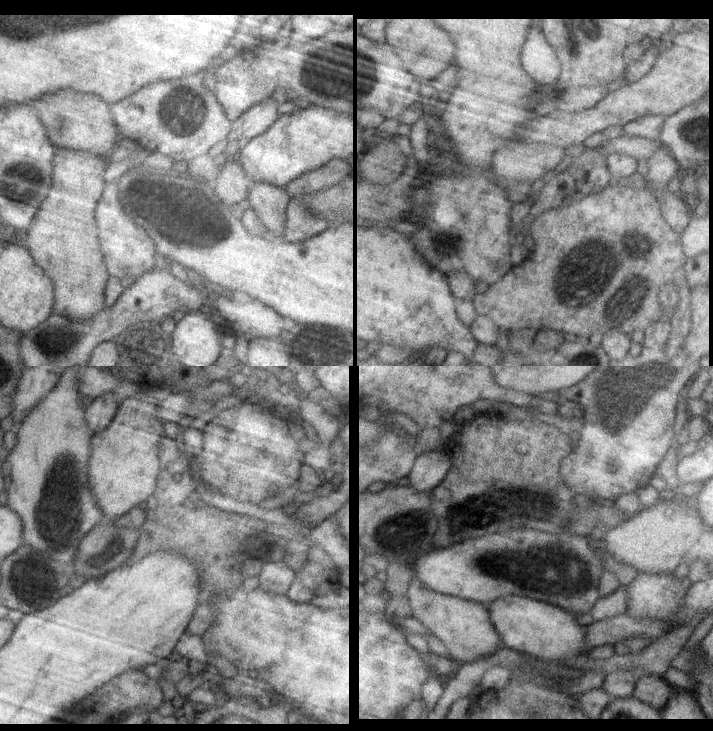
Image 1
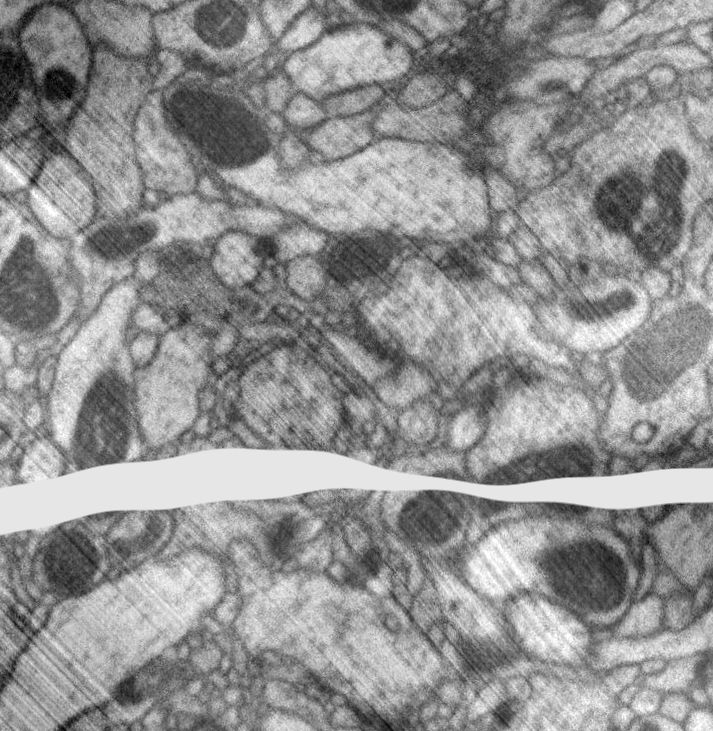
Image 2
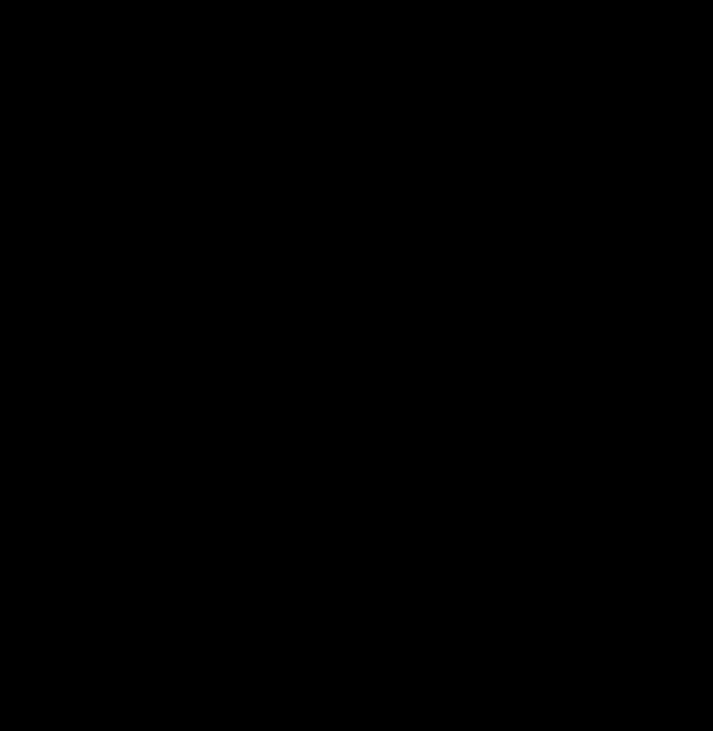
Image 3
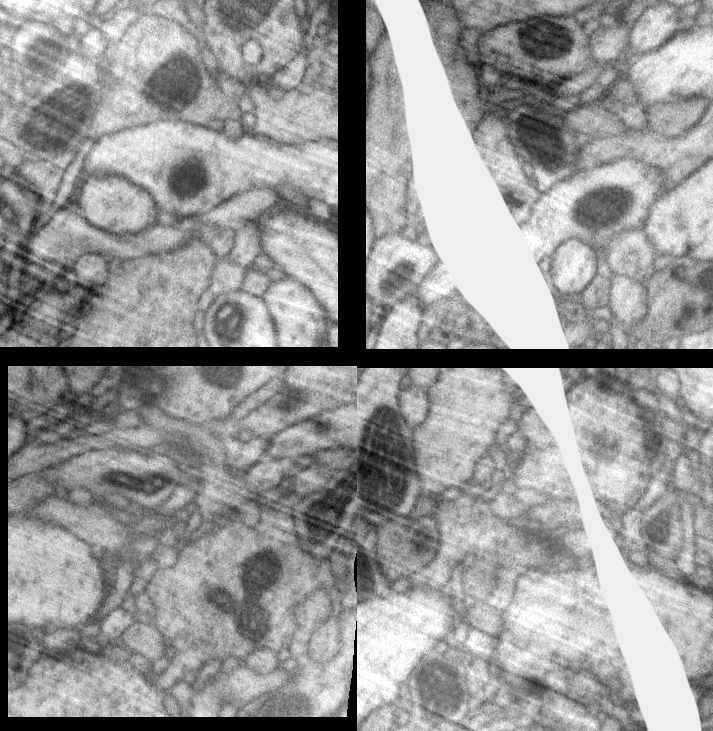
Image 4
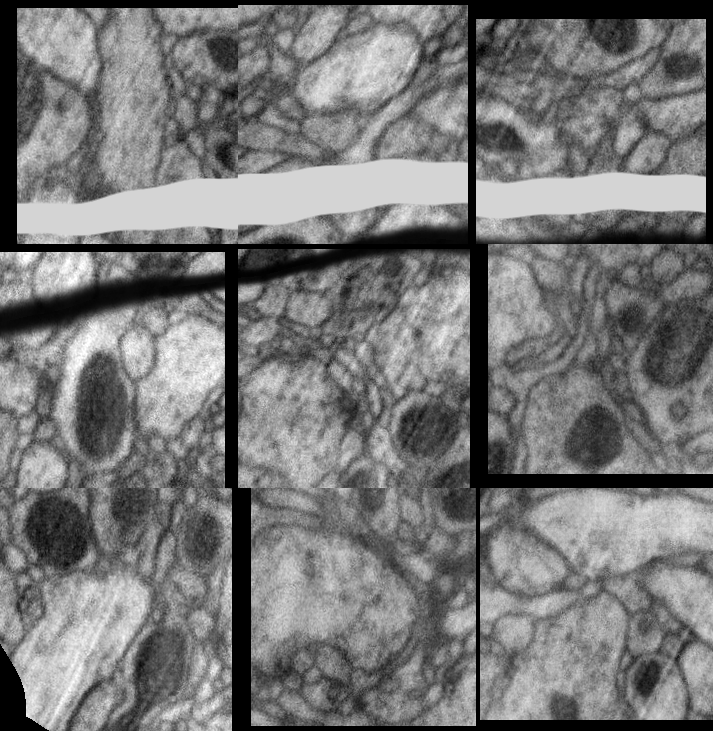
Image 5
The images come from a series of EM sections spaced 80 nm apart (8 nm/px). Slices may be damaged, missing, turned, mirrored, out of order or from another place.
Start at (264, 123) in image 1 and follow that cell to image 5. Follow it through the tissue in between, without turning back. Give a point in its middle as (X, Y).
(317, 34)

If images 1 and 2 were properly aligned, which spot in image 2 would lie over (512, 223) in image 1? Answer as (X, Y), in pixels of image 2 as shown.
(552, 139)

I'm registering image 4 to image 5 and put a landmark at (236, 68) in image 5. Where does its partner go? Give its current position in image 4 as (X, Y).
(549, 50)

